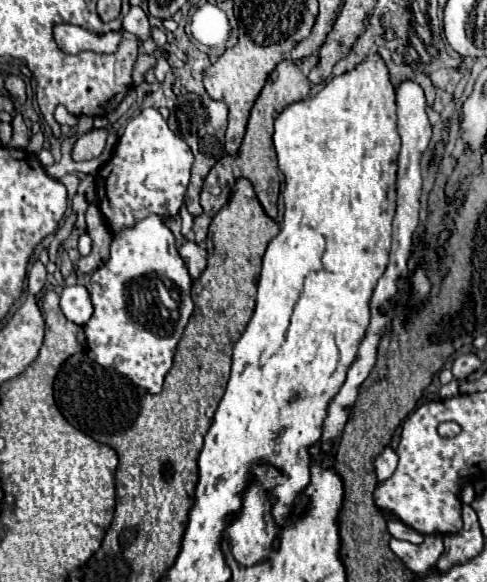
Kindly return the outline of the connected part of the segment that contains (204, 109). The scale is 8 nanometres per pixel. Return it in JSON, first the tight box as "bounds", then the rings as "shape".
{"bounds":[175,94,227,216],"shape":[[[183,94],[177,100],[175,116],[177,116],[177,122],[179,122],[179,134],[189,144],[189,148],[195,156],[195,162],[193,162],[193,168],[191,168],[189,190],[187,190],[187,196],[185,196],[185,206],[189,210],[189,214],[199,216],[199,214],[203,214],[203,208],[199,204],[199,192],[201,192],[203,180],[209,174],[209,170],[215,166],[215,162],[225,156],[223,142],[225,142],[225,130],[227,130],[227,106],[225,106],[225,102],[213,100],[209,96]]]}

